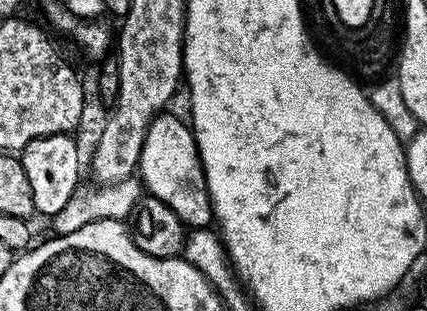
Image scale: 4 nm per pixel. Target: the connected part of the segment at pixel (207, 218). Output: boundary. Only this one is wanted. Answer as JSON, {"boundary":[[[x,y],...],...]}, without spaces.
{"boundary":[[[159,113],[149,124],[138,159],[139,179],[145,191],[164,202],[185,227],[207,228],[214,219],[193,129],[183,119],[168,113]]]}

